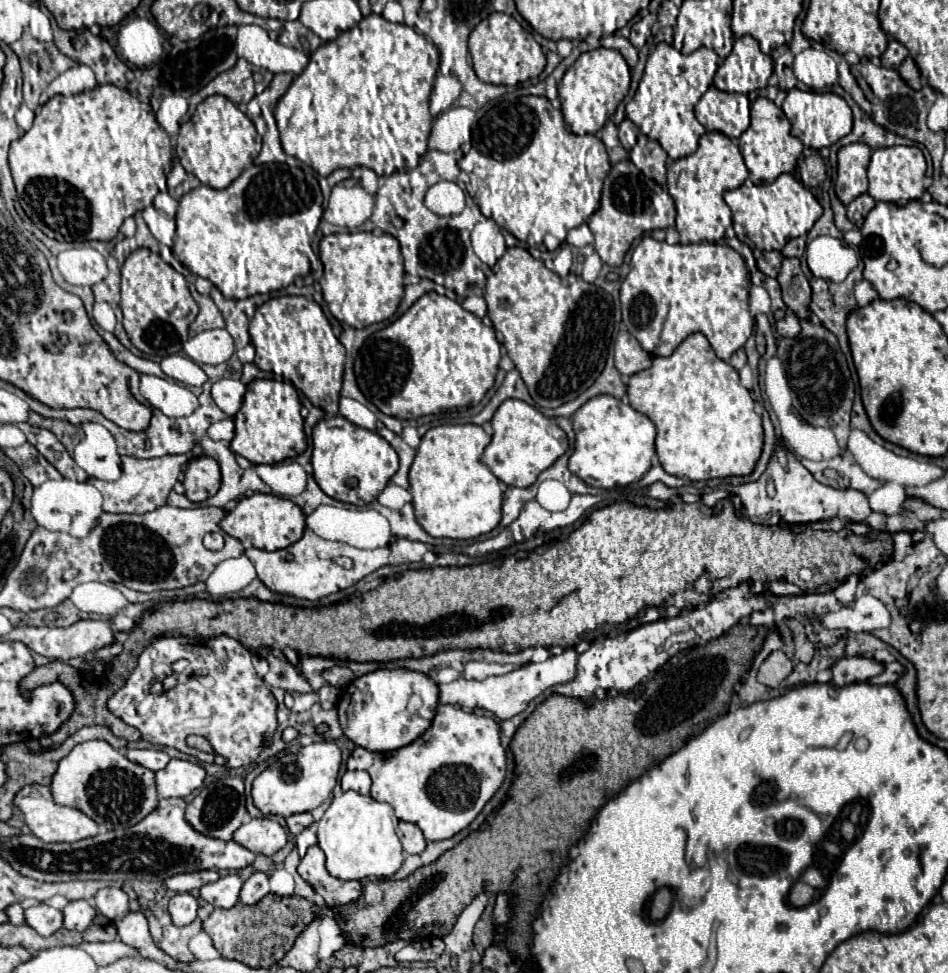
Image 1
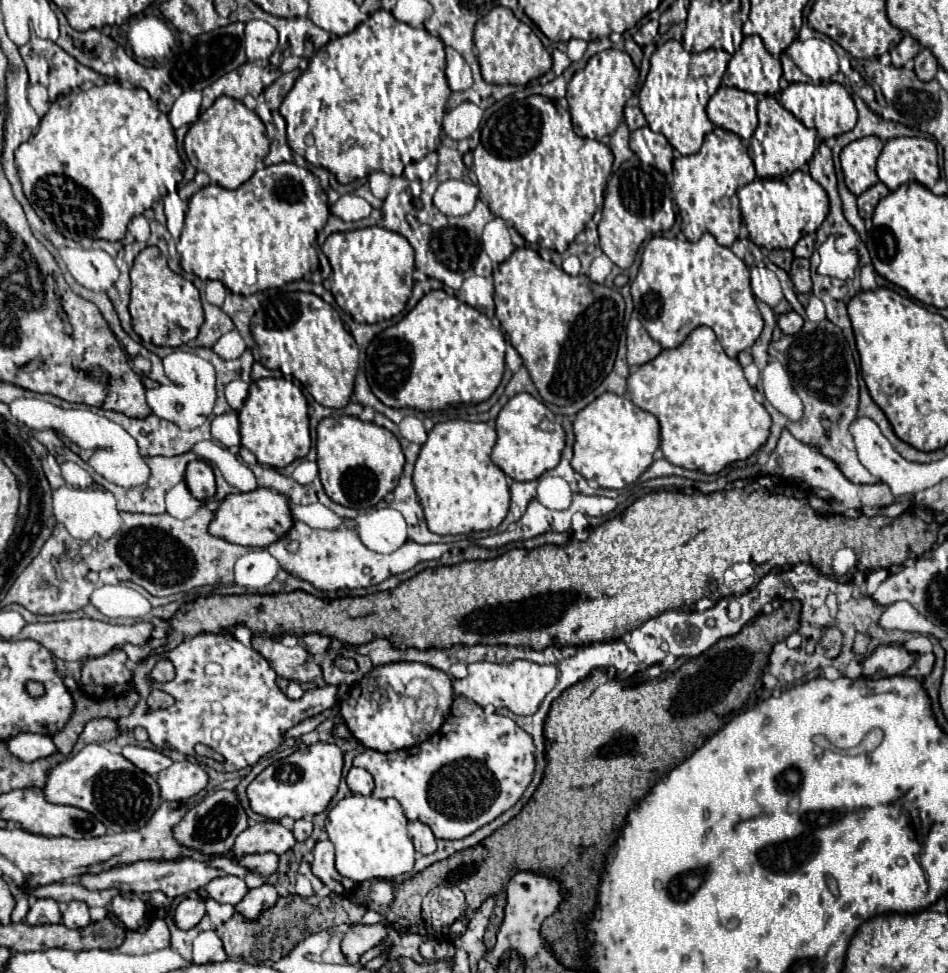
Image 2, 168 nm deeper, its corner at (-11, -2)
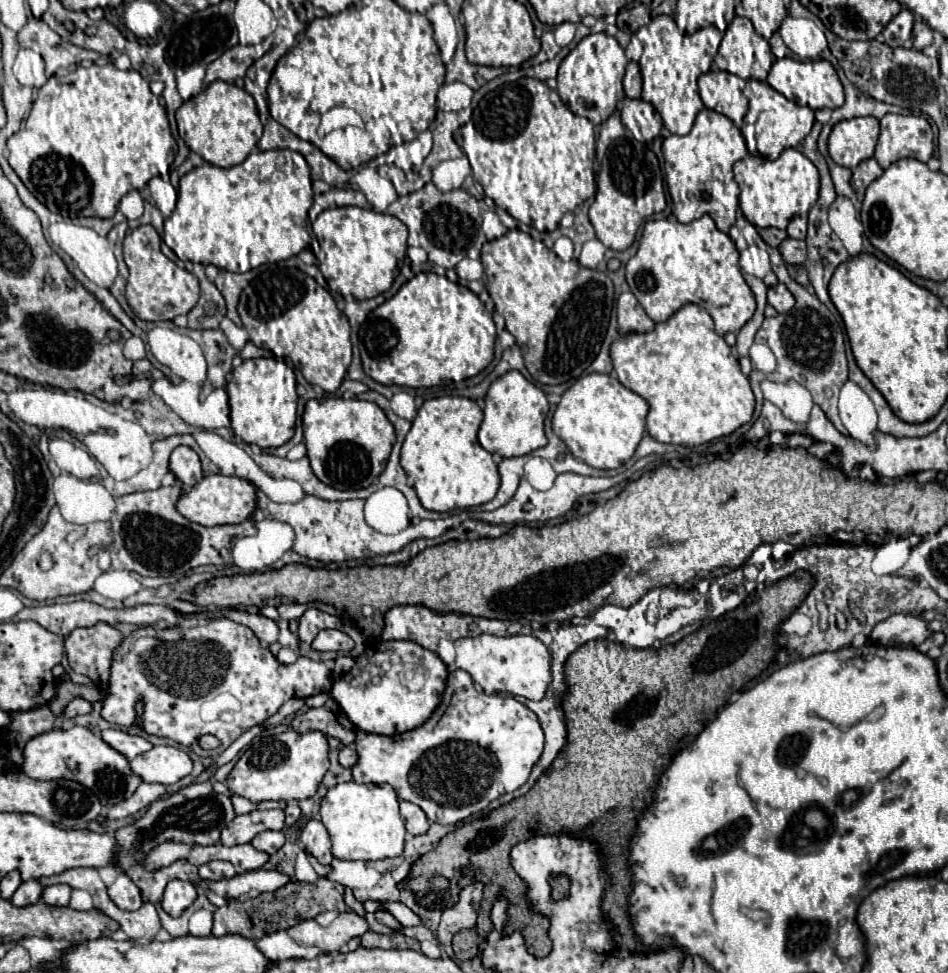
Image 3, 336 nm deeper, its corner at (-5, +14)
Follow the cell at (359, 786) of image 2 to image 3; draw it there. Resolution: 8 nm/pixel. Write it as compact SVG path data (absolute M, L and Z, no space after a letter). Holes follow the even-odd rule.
M343 746L339 752L339 764L345 768L353 768L353 764L357 762L357 752L353 746Z

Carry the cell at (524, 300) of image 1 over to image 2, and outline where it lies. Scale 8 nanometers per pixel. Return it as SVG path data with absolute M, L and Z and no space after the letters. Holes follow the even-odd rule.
M517 248L509 260L495 266L495 316L501 328L509 336L509 342L523 358L523 366L529 370L533 384L537 386L543 402L555 406L569 406L589 392L593 392L611 372L619 336L623 332L625 300L607 286L591 282L587 276L571 276L557 268L553 262L545 262L533 248Z

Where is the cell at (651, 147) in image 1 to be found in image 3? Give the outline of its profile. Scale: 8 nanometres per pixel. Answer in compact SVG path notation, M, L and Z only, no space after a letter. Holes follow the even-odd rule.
M625 98L621 106L621 122L633 132L639 142L651 142L661 134L663 120L659 112L645 100Z

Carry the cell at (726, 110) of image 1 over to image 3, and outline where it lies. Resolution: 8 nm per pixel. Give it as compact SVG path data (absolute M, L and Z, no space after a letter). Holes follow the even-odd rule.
M711 68L707 74L699 76L697 84L699 84L701 100L707 108L725 114L739 128L743 126L743 116L749 106L747 98L743 96L745 80L735 74L723 72L719 68Z

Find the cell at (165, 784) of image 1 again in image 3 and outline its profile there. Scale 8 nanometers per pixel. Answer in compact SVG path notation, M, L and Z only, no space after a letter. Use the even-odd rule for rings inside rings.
M153 746L149 752L129 760L129 766L143 782L159 782L169 786L187 776L193 768L193 762L181 748Z

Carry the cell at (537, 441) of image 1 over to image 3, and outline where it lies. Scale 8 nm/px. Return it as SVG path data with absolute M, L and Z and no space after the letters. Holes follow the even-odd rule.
M509 370L503 376L499 376L495 382L491 382L487 390L483 422L479 426L479 444L487 452L499 454L503 458L525 456L547 444L543 432L543 420L547 412L549 412L549 402L545 392L537 388L533 382L529 382L521 372Z

